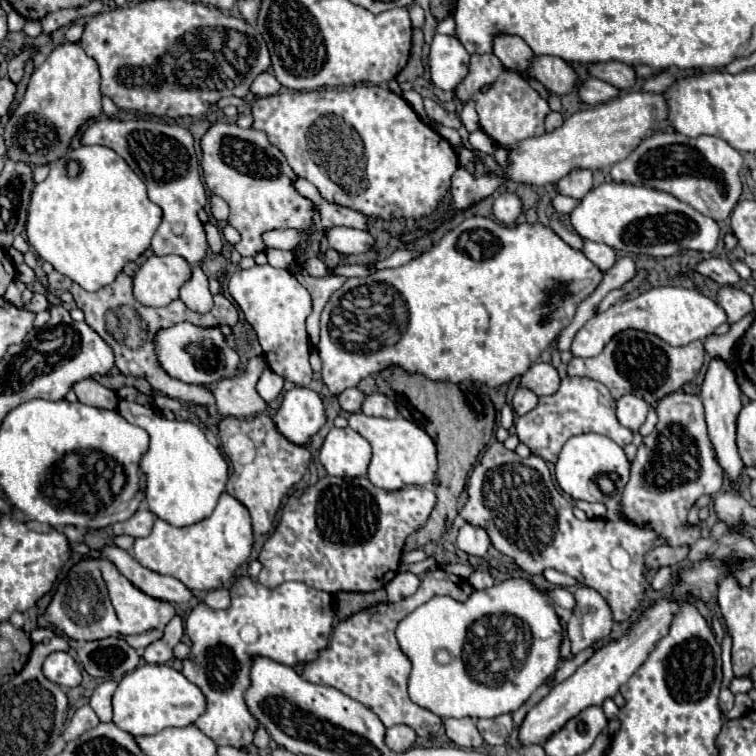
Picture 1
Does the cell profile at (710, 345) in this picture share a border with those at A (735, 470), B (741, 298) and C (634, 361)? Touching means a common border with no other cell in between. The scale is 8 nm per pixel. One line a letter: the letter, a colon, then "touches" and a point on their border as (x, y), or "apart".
A: touches (723, 359)
B: touches (742, 318)
C: touches (704, 350)

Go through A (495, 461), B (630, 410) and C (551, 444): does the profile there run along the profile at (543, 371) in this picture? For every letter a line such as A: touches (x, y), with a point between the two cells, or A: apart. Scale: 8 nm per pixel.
A: apart
B: apart
C: touches (555, 391)

